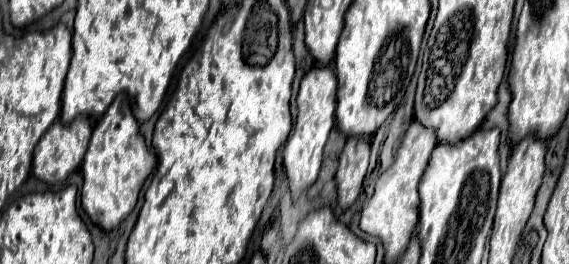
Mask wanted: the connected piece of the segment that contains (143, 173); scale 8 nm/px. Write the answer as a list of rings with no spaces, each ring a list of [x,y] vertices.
[[[118,94],[118,98],[114,98],[106,114],[94,126],[90,146],[82,162],[82,206],[94,224],[104,230],[114,230],[134,210],[144,180],[156,168],[156,158],[148,152],[138,128],[140,124],[132,114],[126,94]]]

